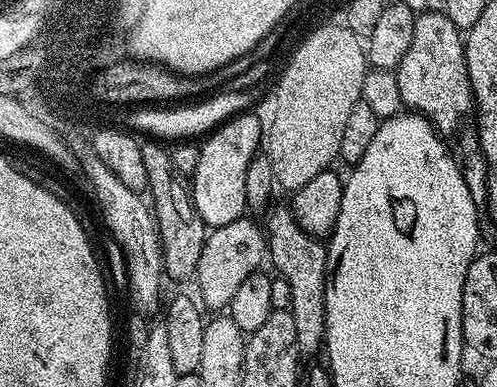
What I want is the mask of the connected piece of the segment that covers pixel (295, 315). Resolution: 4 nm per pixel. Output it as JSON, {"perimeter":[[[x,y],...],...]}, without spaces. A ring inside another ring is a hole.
{"perimeter":[[[272,205],[266,216],[267,256],[276,269],[274,271],[290,285],[289,311],[295,325],[298,355],[313,354],[316,350],[318,353],[325,340],[325,275],[329,272],[329,251],[326,243],[320,237],[299,228],[288,205]]]}

